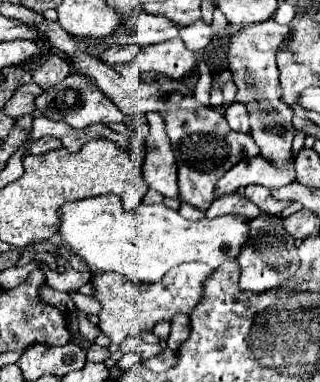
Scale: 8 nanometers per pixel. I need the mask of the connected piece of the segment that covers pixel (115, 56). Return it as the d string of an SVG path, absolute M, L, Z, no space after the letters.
M112 45L100 53L100 61L108 63L108 65L128 63L128 61L132 61L134 53L136 53L136 47L132 47L132 45Z

